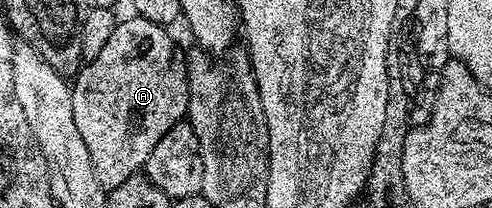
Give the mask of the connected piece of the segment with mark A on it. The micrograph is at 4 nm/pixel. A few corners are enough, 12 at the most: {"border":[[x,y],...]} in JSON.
{"border":[[115,25],[72,82],[107,192],[190,108],[171,31]]}

